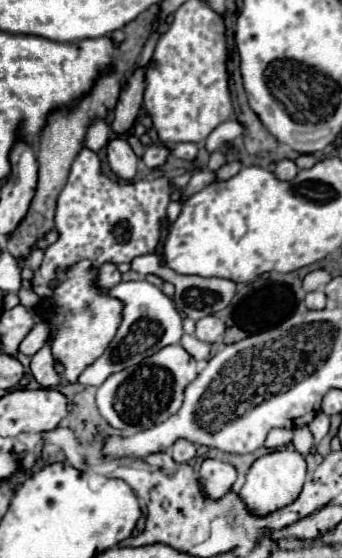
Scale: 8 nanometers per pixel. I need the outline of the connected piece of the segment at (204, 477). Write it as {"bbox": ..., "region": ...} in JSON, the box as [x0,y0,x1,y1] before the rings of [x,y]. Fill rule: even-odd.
{"bbox":[200,460,236,500],"region":[[[204,460],[200,468],[200,480],[204,496],[210,500],[220,500],[232,490],[232,484],[236,482],[236,470],[232,464],[220,460]]]}

